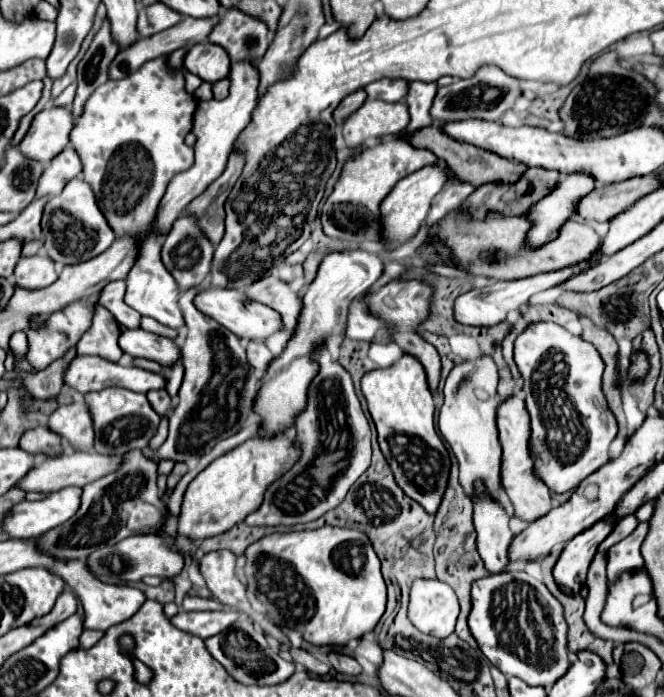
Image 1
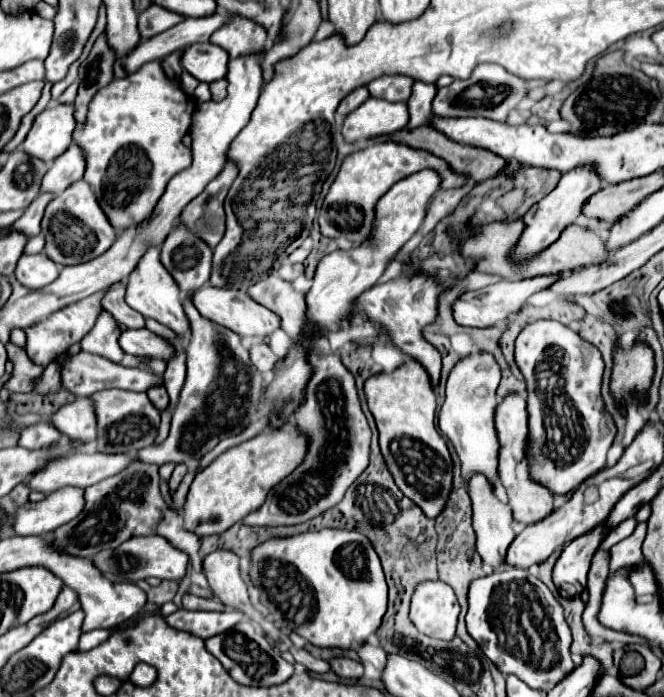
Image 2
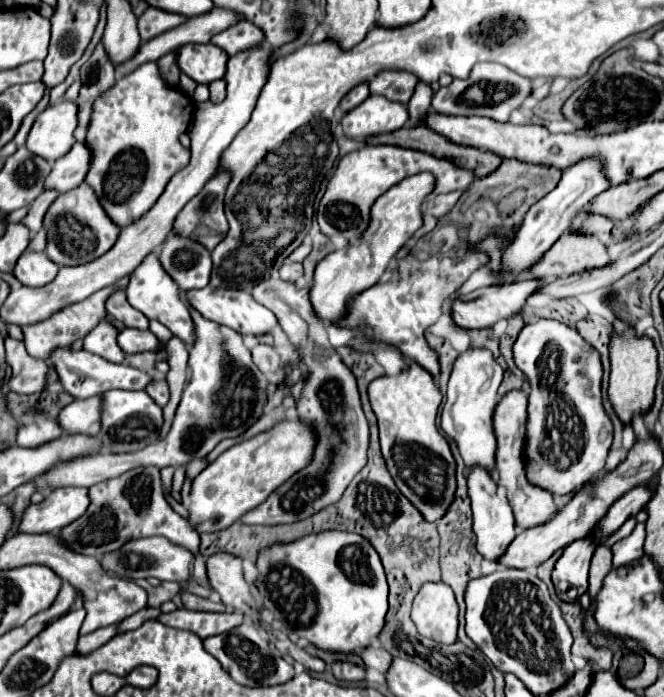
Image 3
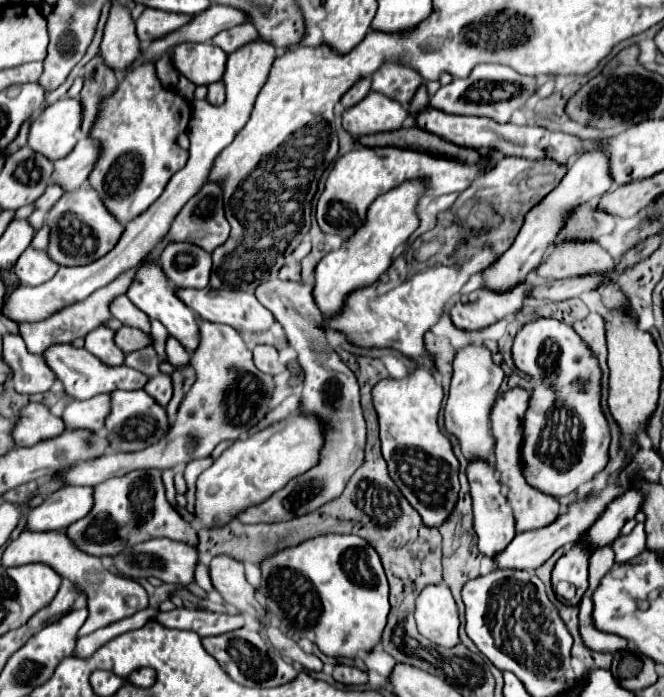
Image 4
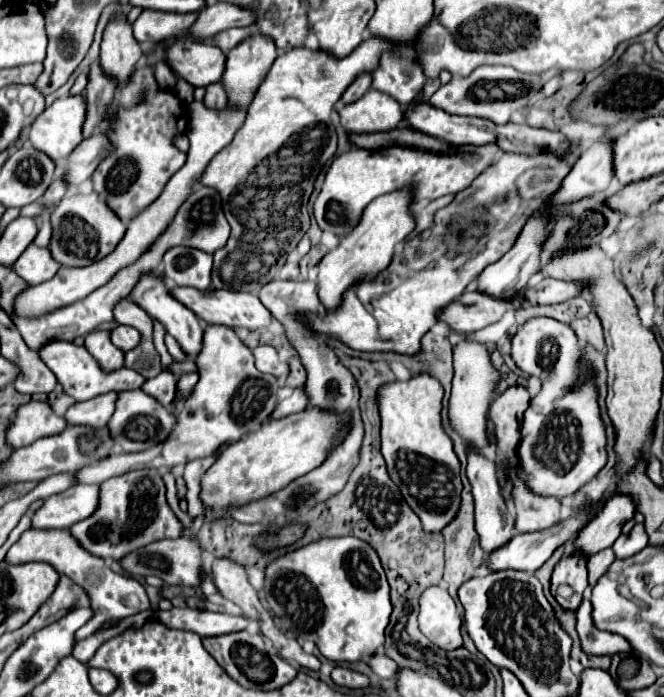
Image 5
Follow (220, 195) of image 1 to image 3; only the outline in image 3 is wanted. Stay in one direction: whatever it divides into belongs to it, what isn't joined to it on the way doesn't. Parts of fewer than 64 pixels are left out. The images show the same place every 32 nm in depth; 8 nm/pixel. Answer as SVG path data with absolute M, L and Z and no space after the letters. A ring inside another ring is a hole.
M220 172L214 176L198 196L194 196L174 222L174 232L184 232L196 236L208 250L214 250L216 244L226 236L228 222L224 216L224 194L232 180L230 172Z

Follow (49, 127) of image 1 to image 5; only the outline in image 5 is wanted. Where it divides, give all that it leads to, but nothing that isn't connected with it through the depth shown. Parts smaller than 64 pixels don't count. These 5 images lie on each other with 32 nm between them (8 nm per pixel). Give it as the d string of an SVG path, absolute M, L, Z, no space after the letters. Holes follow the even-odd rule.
M80 96L58 98L30 126L30 144L52 160L66 158L80 142L86 104Z

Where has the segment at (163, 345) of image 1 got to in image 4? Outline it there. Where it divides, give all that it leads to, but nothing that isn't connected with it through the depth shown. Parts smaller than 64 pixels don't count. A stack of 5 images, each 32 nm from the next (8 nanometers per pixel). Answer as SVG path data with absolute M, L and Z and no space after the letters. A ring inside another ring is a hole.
M122 326L118 332L116 332L116 344L120 350L124 350L126 354L130 352L136 352L140 348L148 348L148 346L154 346L154 338L146 332L140 332L136 328L128 328L128 326Z

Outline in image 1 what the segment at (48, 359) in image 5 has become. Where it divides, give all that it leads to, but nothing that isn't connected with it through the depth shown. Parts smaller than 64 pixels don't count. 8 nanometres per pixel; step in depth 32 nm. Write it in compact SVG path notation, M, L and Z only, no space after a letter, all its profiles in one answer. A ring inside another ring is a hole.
M76 356L66 370L64 382L76 388L80 394L104 390L110 386L128 388L144 394L150 390L166 388L166 378L162 374L134 366L120 366L98 356Z

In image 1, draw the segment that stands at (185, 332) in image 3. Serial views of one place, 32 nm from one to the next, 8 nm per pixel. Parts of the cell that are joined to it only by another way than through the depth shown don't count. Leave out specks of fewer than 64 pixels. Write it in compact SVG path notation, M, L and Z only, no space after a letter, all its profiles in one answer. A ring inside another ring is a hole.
M158 56L154 60L144 62L138 68L138 72L96 88L96 92L92 92L92 96L86 100L84 112L76 118L76 124L70 132L70 142L82 160L82 178L90 184L94 196L98 198L98 208L102 210L110 228L118 238L130 236L138 242L136 262L126 278L126 304L136 312L172 328L184 326L178 308L180 292L174 278L160 260L162 236L158 234L156 218L158 204L166 192L168 182L194 164L194 148L186 146L184 138L188 132L192 132L192 118L196 106L198 100L186 90L184 68L172 68L168 64L168 56Z

